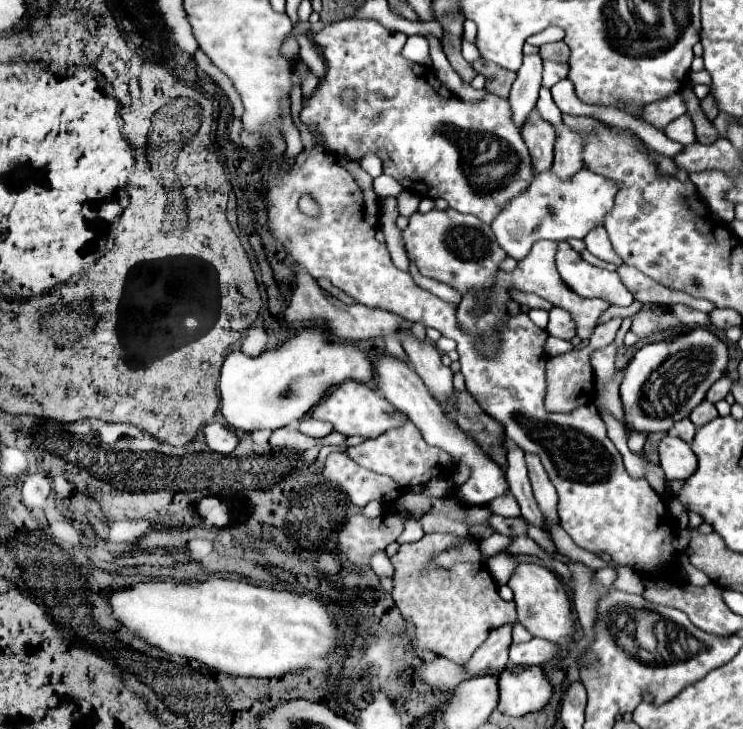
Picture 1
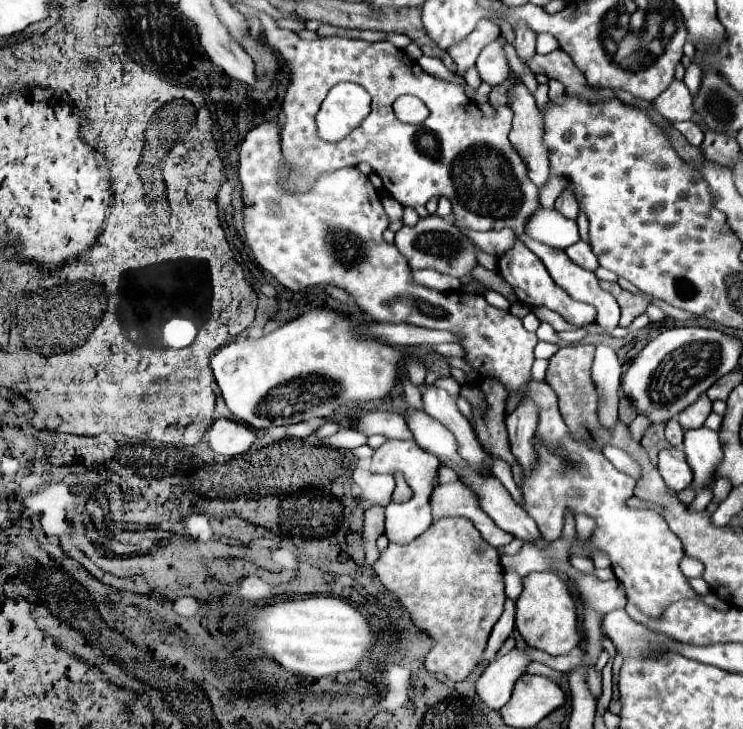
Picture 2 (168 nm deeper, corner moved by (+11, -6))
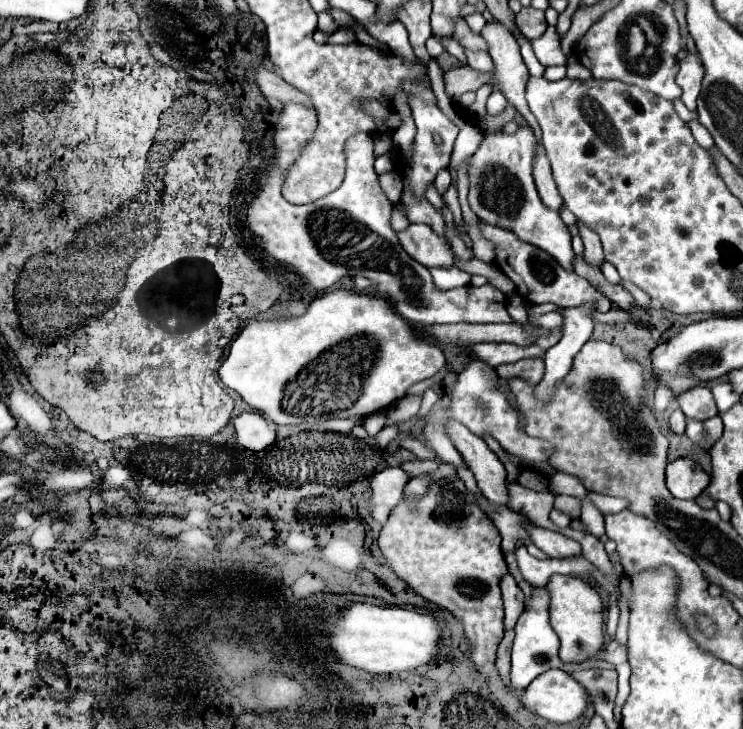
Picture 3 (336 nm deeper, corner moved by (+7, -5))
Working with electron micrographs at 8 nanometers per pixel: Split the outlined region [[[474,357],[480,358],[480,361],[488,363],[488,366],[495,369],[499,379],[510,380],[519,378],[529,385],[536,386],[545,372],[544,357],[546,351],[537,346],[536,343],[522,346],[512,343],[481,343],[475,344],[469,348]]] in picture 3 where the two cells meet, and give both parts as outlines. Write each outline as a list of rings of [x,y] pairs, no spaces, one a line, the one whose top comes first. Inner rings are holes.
[[[481,343],[470,347],[469,351],[494,369],[504,363],[515,363],[524,359],[544,359],[546,355],[546,351],[536,343],[527,346],[512,343]]]
[[[542,358],[524,359],[515,363],[504,363],[495,368],[499,379],[510,380],[519,378],[529,385],[536,386],[545,372],[545,364]]]

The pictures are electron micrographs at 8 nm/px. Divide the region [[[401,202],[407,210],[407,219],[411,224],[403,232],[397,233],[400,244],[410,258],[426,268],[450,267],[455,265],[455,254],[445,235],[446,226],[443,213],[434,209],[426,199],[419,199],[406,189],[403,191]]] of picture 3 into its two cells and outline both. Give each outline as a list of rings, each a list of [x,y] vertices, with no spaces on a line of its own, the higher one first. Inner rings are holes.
[[[406,189],[403,191],[401,202],[407,210],[407,219],[411,223],[427,224],[437,234],[445,235],[446,226],[443,213],[434,209],[426,199],[419,199]]]
[[[411,223],[397,235],[408,256],[422,266],[435,268],[455,265],[455,254],[447,235],[437,234],[427,224]]]

